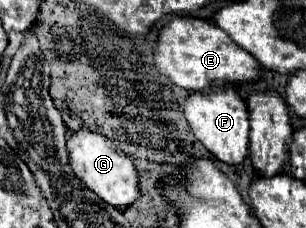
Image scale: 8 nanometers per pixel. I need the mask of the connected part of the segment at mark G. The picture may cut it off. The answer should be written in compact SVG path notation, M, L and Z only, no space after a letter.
M80 130L68 136L68 152L70 152L70 166L74 174L106 204L110 206L130 206L140 198L138 190L138 170L128 154L124 154L112 140L102 134Z

